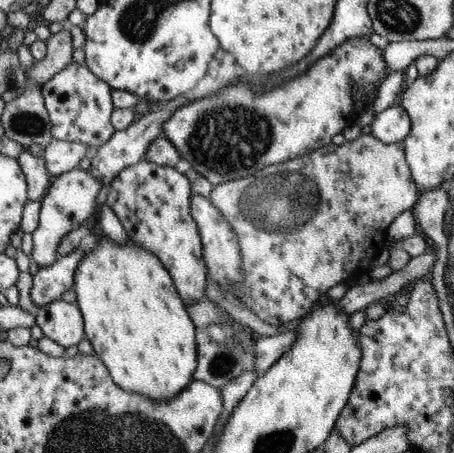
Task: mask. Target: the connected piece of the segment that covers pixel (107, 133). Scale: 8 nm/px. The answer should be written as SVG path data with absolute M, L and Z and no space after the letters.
M72 61L41 87L46 110L51 120L51 135L59 141L78 142L100 148L115 133L111 123L114 110L111 88L94 76L86 64Z

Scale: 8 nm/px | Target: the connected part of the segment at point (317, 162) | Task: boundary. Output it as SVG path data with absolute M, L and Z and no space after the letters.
M361 134L353 141L346 141L338 146L331 143L330 146L312 151L306 156L299 156L294 160L288 160L283 163L273 164L259 170L255 175L234 179L227 183L222 183L213 187L209 199L220 208L223 215L232 224L239 244L241 246L241 255L243 256L243 273L245 282L241 285L233 285L228 291L232 296L236 296L236 303L242 308L250 309L260 319L268 322L272 326L290 324L294 320L301 320L310 312L312 304L318 302L320 294L326 294L332 286L344 282L344 254L346 254L346 280L352 274L352 278L360 272L360 260L362 260L362 272L370 268L370 262L382 254L386 242L390 242L391 234L386 234L386 228L394 224L396 218L402 215L404 211L412 209L420 195L413 179L411 168L406 159L406 148L403 142L386 144L378 137L371 134Z

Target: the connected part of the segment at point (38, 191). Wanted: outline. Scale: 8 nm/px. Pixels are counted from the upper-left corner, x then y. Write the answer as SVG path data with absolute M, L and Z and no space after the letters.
M24 150L17 159L20 160L20 164L24 164L23 173L27 176L28 196L32 201L41 201L52 181L45 158L34 156L29 150Z

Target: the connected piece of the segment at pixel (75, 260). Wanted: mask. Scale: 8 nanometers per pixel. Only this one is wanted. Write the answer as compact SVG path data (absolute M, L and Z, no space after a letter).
M84 251L71 252L58 257L54 263L40 267L33 276L33 286L30 291L32 302L38 307L46 307L74 287L74 274L82 262Z

